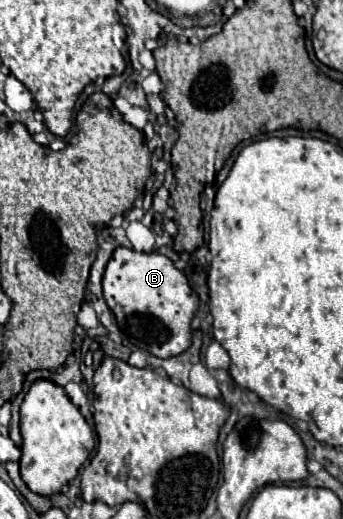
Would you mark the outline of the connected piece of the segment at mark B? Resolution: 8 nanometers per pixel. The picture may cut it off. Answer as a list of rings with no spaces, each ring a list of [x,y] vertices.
[[[116,247],[104,277],[104,301],[116,317],[120,331],[128,341],[156,357],[174,357],[192,343],[192,317],[198,309],[198,295],[192,291],[186,275],[162,253],[138,253],[128,247]]]

